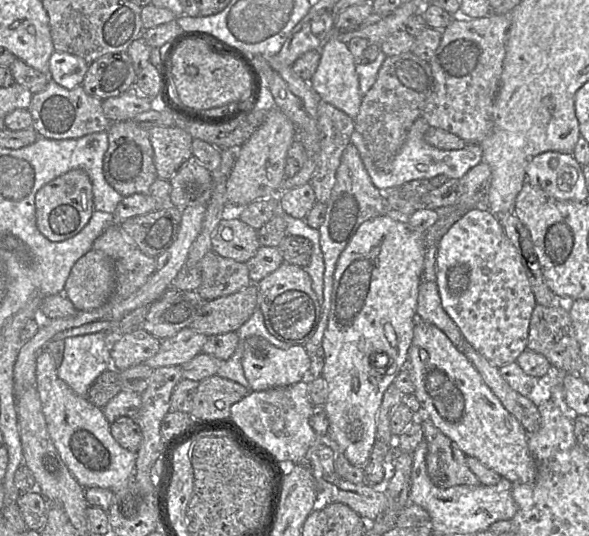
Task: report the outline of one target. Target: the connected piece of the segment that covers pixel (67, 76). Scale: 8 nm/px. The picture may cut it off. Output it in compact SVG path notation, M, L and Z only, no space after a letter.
M54 50L49 60L49 75L60 86L72 89L81 86L88 66L79 56Z

